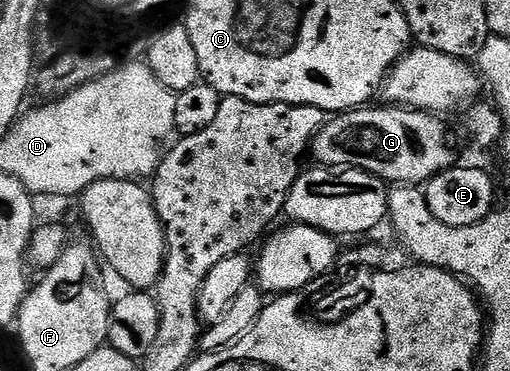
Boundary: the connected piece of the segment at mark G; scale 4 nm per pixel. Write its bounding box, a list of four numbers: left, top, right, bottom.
[311,105,454,185]

